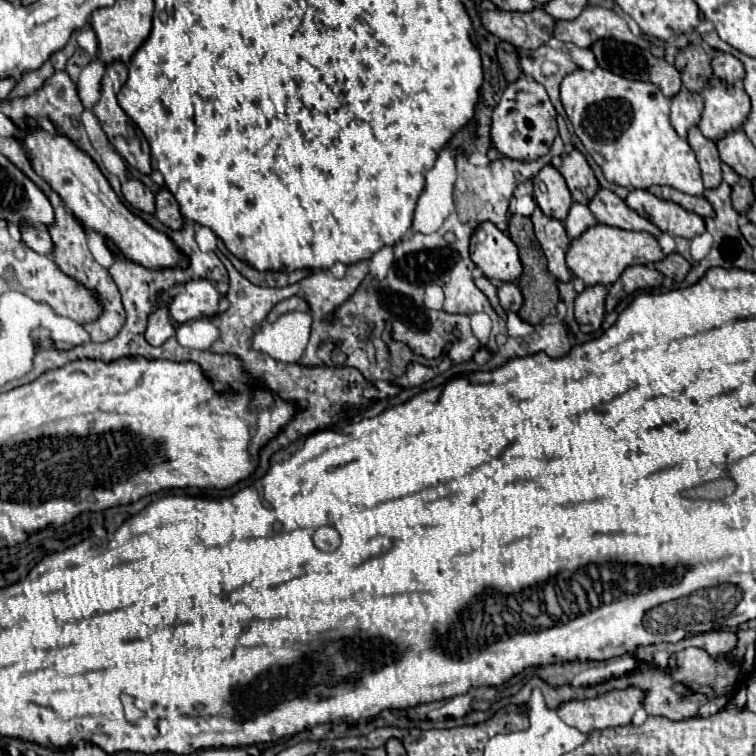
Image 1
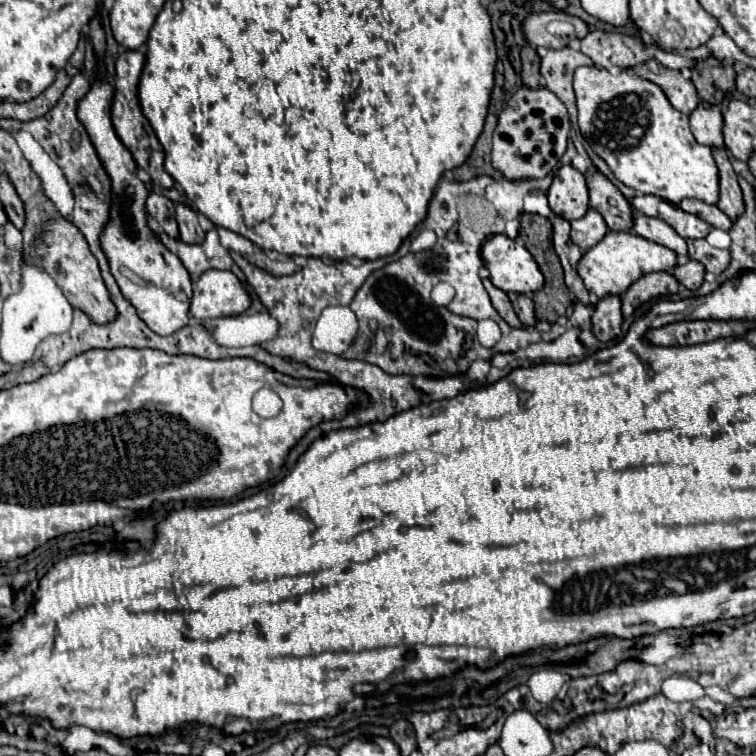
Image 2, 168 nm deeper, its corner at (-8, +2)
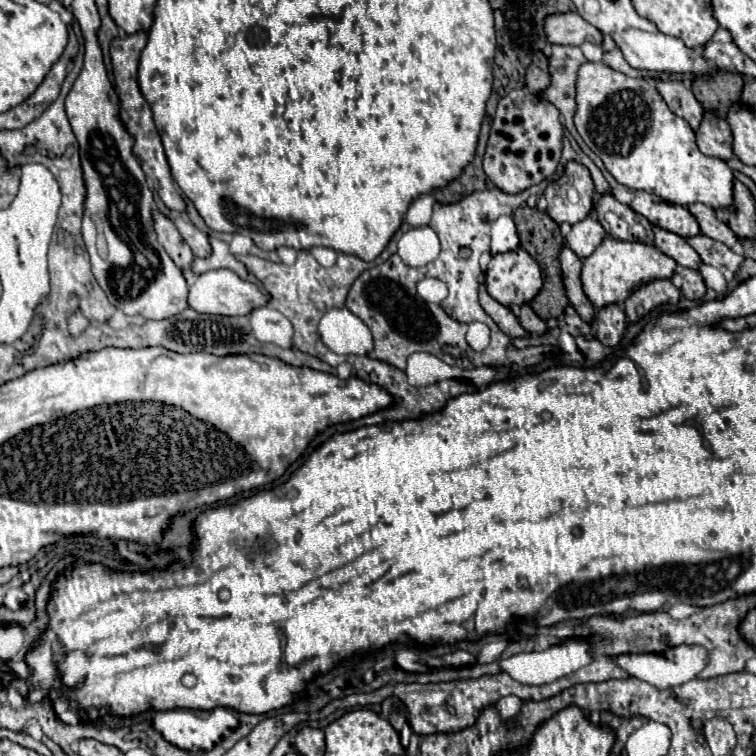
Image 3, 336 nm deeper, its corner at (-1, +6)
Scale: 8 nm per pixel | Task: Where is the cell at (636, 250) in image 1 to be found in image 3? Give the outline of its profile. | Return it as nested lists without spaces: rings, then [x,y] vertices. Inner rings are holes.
[[[606,236],[602,240],[600,248],[596,248],[596,252],[592,252],[592,256],[588,256],[588,260],[582,262],[580,278],[582,278],[582,286],[584,286],[588,300],[596,308],[602,308],[608,304],[622,304],[638,286],[642,286],[650,280],[670,278],[674,274],[676,266],[678,264],[670,256],[666,256],[652,244],[624,242],[624,240]]]

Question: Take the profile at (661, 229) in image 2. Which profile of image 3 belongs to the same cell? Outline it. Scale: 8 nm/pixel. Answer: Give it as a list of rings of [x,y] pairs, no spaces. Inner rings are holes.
[[[654,226],[652,230],[654,230],[654,246],[664,254],[668,254],[670,258],[674,258],[680,266],[698,268],[702,264],[696,250],[682,236],[676,236],[660,226]]]

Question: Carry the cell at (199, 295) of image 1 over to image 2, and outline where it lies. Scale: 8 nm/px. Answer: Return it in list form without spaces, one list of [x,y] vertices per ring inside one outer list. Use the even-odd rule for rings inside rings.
[[[207,270],[193,284],[191,316],[197,320],[243,314],[251,306],[251,296],[241,280],[227,270]]]

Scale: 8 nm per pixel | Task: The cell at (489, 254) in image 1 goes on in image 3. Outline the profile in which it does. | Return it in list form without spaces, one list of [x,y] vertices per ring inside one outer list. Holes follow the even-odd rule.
[[[522,248],[494,254],[486,270],[486,288],[504,306],[530,302],[542,288],[540,266]]]

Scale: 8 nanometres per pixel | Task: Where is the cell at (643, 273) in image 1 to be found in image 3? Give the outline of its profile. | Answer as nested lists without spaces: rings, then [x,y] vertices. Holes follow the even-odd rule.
[[[666,278],[666,280],[652,280],[630,294],[624,302],[624,312],[630,322],[638,322],[646,312],[660,304],[676,304],[680,300],[680,290]]]

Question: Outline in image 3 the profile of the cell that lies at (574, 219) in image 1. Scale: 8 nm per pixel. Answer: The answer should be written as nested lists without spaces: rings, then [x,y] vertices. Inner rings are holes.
[[[590,214],[590,216],[586,216],[584,220],[580,220],[580,222],[576,222],[576,224],[572,226],[570,234],[566,236],[566,242],[568,242],[568,246],[578,254],[578,258],[584,260],[584,258],[588,258],[588,256],[594,252],[594,248],[596,248],[604,238],[606,238],[604,228],[602,228],[600,222]]]

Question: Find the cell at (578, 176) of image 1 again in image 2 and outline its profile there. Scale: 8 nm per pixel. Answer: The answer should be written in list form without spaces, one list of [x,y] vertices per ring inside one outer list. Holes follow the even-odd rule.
[[[601,172],[585,176],[591,196],[591,208],[605,218],[609,230],[619,230],[619,232],[631,230],[635,222],[635,210],[627,202],[627,198]]]

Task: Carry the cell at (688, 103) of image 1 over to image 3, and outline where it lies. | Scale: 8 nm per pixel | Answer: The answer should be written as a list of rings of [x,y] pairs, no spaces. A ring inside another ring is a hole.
[[[704,112],[700,128],[696,130],[696,144],[706,156],[714,156],[720,160],[728,160],[734,156],[728,122],[724,118],[714,116],[712,112]]]

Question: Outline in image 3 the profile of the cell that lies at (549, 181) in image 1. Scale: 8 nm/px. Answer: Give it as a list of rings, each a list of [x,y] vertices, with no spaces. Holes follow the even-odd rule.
[[[568,162],[562,178],[546,186],[544,198],[548,200],[548,214],[554,222],[576,224],[592,210],[594,184],[586,166]]]

